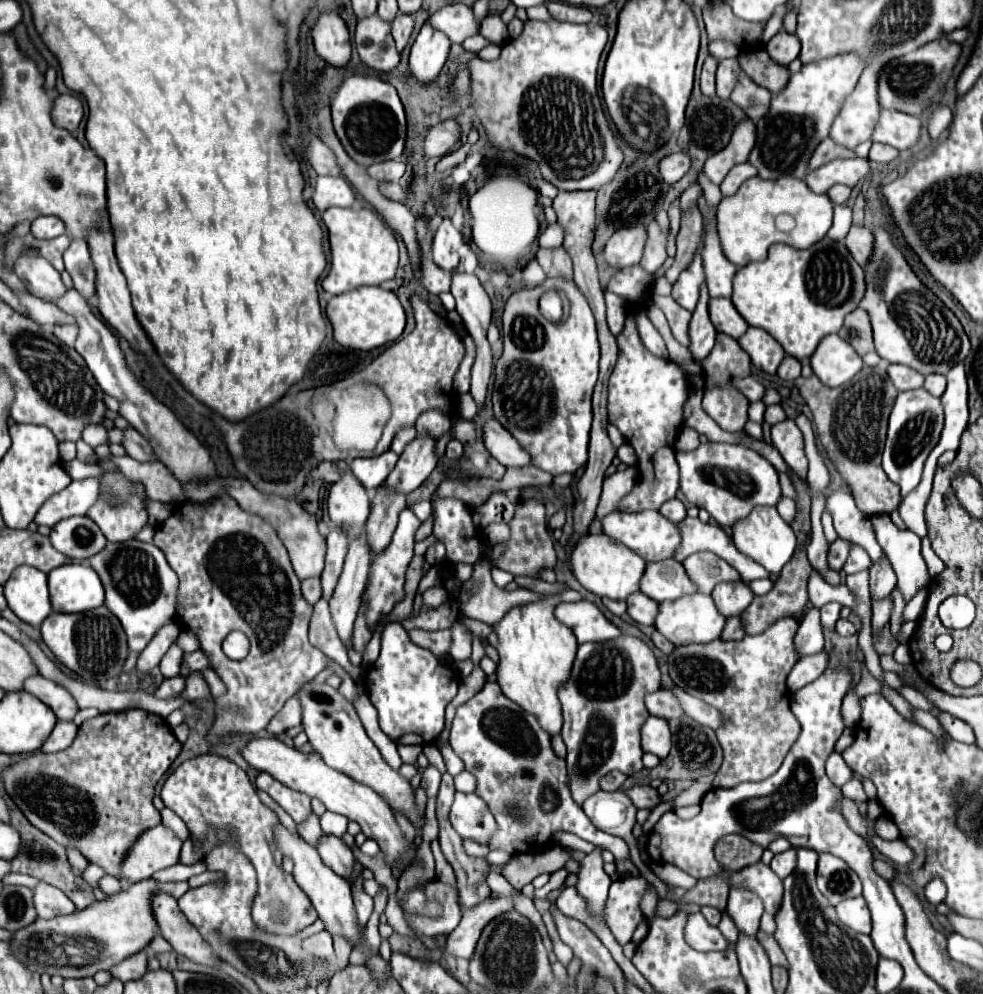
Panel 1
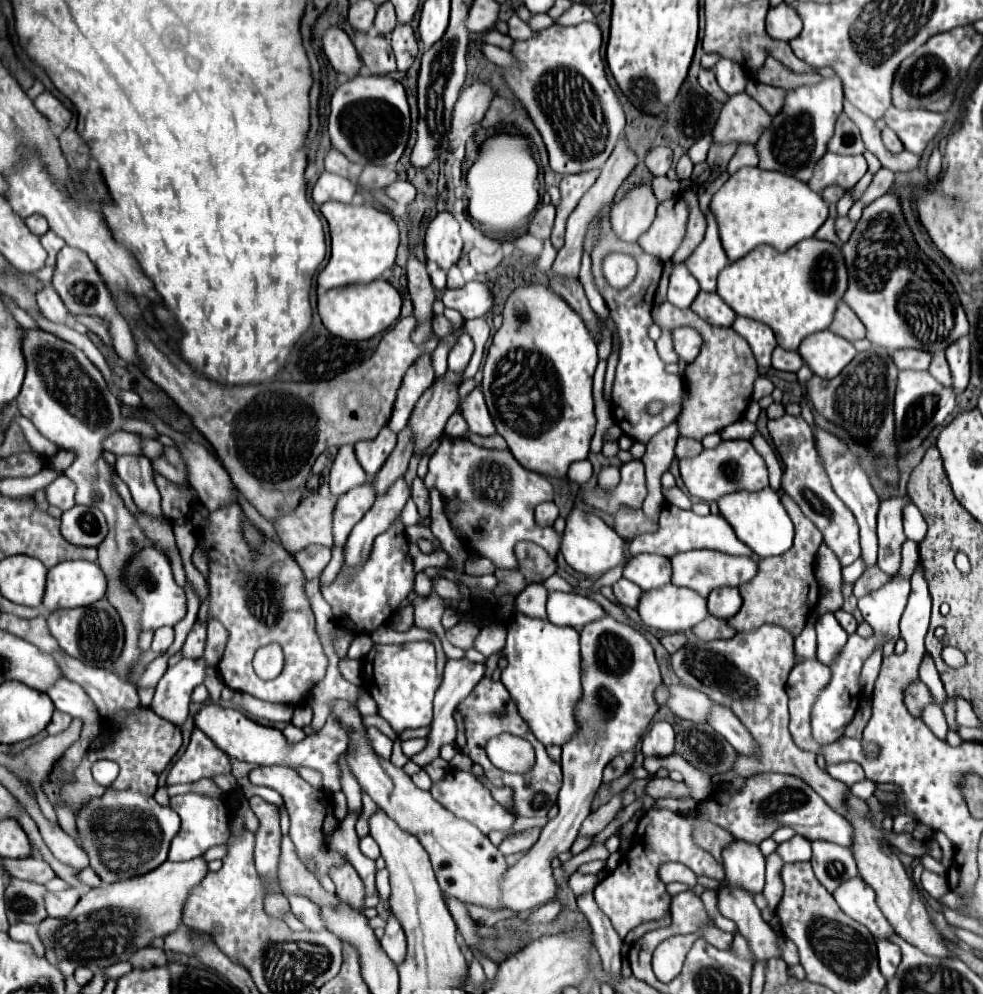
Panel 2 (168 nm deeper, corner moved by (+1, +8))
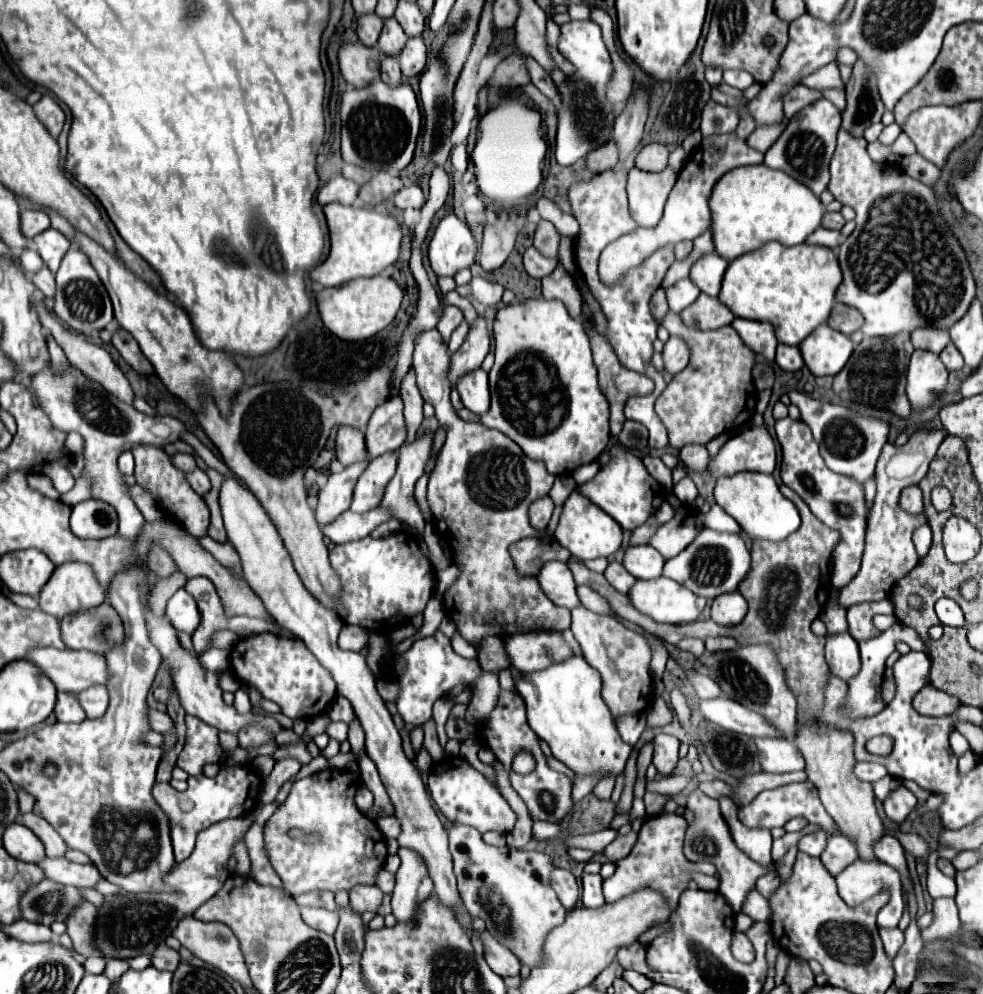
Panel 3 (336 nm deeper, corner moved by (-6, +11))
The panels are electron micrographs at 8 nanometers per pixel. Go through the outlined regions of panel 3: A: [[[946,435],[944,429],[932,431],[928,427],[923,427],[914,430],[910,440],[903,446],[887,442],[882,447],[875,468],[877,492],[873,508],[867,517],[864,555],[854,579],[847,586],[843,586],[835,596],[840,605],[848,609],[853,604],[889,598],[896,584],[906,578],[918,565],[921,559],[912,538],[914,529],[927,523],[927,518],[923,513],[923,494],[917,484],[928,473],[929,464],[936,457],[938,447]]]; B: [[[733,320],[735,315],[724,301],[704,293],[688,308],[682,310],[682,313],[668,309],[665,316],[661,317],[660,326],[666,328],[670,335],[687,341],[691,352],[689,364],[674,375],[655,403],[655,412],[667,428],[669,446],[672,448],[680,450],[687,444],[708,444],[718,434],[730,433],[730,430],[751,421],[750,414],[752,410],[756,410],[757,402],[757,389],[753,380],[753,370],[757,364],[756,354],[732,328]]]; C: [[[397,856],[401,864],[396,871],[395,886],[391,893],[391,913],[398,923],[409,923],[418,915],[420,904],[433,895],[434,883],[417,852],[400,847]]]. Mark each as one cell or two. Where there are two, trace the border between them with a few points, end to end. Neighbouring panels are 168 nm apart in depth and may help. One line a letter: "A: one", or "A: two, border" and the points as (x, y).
A: two, border (916, 485), (908, 485), (900, 493), (898, 505), (909, 514), (916, 515), (922, 513)
B: two, border (680, 313), (679, 315), (682, 320), (689, 326), (712, 329), (730, 325)
C: one

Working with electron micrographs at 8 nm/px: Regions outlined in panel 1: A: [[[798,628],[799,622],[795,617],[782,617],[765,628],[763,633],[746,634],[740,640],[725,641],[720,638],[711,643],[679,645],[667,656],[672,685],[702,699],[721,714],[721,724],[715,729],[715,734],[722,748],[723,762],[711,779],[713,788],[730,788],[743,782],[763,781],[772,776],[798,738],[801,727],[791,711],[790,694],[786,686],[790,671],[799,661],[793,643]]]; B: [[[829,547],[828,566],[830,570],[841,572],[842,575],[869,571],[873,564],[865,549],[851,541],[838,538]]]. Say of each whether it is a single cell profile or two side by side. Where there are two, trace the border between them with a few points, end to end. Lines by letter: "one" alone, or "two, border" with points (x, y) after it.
A: one
B: two, border (853, 544), (841, 566), (842, 572)

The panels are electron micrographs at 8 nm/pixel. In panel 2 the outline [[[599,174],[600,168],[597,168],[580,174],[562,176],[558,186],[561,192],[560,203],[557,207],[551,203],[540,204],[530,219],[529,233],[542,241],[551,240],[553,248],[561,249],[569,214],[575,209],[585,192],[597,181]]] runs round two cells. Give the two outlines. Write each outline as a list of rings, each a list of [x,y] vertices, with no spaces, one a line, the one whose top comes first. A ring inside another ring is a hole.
[[[597,168],[596,170],[585,171],[580,174],[562,176],[558,186],[561,192],[561,199],[556,207],[556,219],[550,235],[552,246],[556,250],[563,247],[566,222],[569,214],[575,209],[585,192],[597,181],[599,174],[600,168]]]
[[[551,203],[540,204],[530,219],[529,233],[542,241],[550,240],[555,219],[556,207]]]

